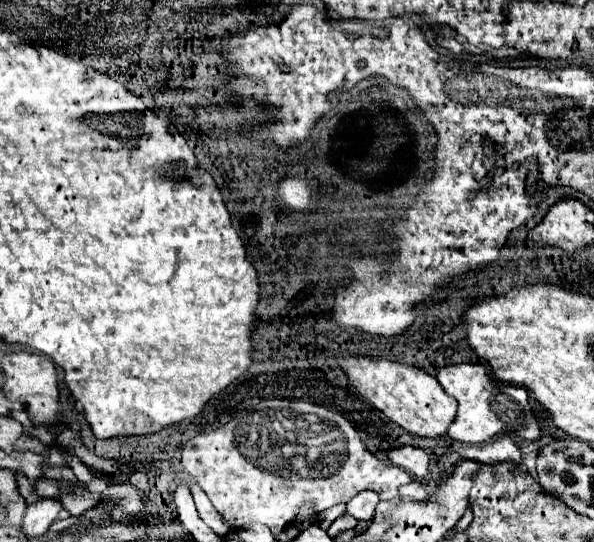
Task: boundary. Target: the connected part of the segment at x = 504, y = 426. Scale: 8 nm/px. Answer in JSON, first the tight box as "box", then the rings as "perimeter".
{"box":[436,363,542,445],"perimeter":[[[472,363],[442,367],[436,379],[442,389],[458,401],[456,421],[448,429],[448,437],[452,437],[454,441],[482,445],[504,433],[516,437],[516,441],[538,441],[542,437],[542,429],[538,425],[536,413],[528,401],[528,391],[524,387],[500,383],[492,379],[482,365]]]}

